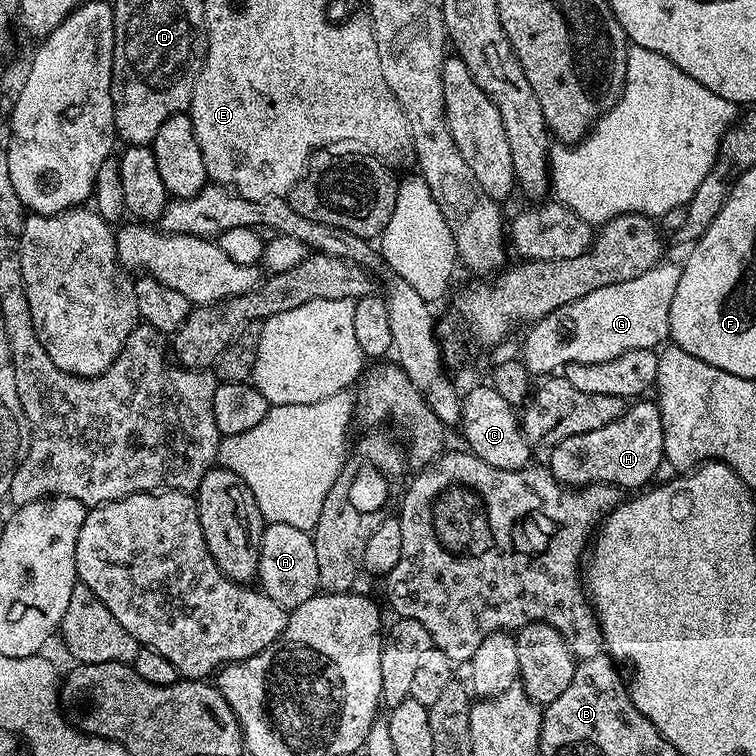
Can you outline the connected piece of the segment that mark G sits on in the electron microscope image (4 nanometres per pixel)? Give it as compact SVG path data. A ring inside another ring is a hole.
M661 262L646 270L646 274L638 274L638 278L630 278L630 282L614 282L614 286L602 286L602 290L594 290L586 294L586 298L578 298L558 311L546 314L546 318L535 321L527 329L524 336L524 353L522 359L528 371L537 377L544 378L549 374L559 373L566 365L576 362L604 362L624 354L626 350L659 349L669 339L670 302L674 302L674 294L678 290L678 278L681 265Z

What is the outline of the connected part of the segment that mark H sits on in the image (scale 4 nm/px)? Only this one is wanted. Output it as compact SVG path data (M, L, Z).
M640 398L629 403L624 412L610 426L590 430L590 434L574 434L562 442L551 445L546 461L548 471L554 474L559 484L583 486L586 484L615 484L621 490L640 490L649 483L648 479L659 470L664 459L664 435L662 434L662 414L660 406L652 398Z

